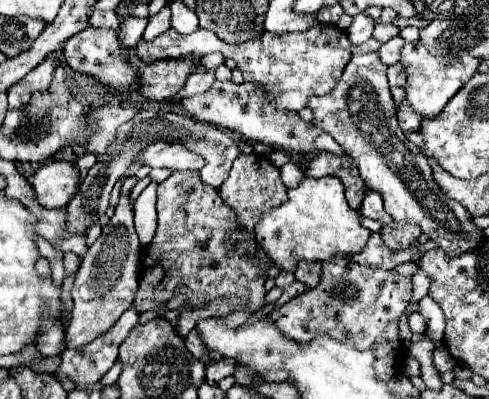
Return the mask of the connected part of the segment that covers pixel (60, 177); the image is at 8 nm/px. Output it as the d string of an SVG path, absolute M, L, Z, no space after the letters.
M50 161L32 177L32 187L38 195L38 201L48 209L66 207L74 197L78 183L80 171L68 161Z

